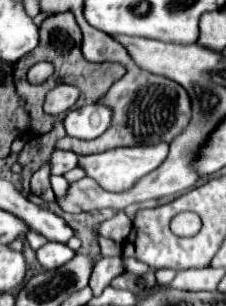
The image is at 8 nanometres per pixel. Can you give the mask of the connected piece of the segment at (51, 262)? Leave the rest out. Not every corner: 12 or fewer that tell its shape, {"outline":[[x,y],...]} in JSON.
{"outline":[[45,243],[37,261],[57,269],[75,257],[63,243]]}

